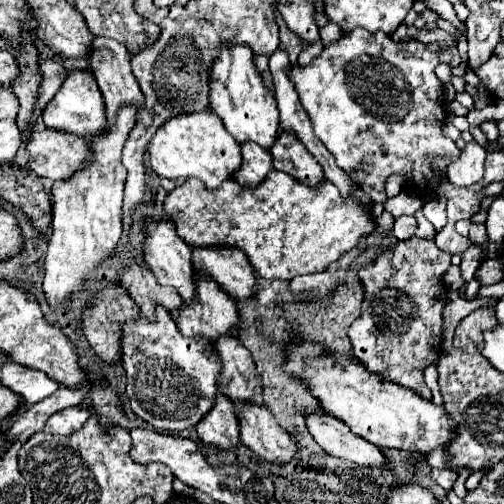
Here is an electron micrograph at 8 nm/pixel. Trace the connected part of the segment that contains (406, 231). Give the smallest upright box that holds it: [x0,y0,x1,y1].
[394,216,416,240]

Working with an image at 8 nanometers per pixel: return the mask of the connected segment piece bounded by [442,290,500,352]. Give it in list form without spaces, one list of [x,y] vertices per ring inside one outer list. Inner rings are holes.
[[[449,290],[446,296],[448,296],[446,308],[444,308],[442,315],[444,324],[442,350],[444,350],[444,352],[450,350],[450,346],[452,346],[456,324],[458,324],[462,318],[466,318],[466,314],[470,314],[470,310],[474,310],[474,306],[496,305],[500,300],[496,297],[464,300],[464,298],[458,296],[457,291],[453,290]]]

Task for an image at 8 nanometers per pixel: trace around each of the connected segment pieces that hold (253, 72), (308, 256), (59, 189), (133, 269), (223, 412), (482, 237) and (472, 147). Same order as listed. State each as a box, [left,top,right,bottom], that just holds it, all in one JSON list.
[[210,46,280,150],[164,170,376,280],[44,106,136,308],[120,264,186,322],[196,394,240,452],[469,223,489,246],[448,142,486,186]]

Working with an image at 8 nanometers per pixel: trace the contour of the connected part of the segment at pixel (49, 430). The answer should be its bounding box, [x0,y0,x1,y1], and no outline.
[44,406,90,434]

